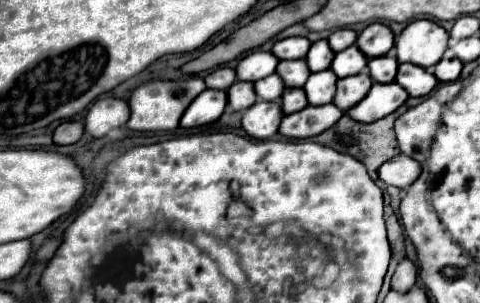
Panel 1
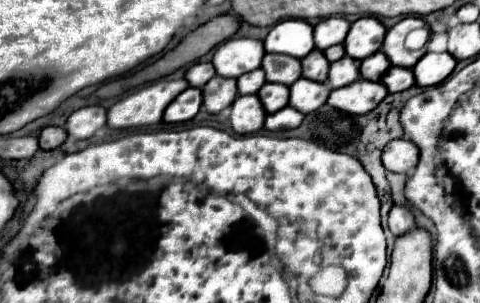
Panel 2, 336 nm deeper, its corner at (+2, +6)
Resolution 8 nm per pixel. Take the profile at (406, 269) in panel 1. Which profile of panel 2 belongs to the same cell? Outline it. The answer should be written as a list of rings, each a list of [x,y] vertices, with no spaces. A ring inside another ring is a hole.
[[[393,205],[389,211],[389,229],[393,235],[403,235],[415,227],[413,213],[403,205]]]

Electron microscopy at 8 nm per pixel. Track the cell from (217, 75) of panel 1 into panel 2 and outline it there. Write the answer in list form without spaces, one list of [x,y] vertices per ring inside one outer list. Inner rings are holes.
[[[197,63],[193,67],[187,69],[185,73],[185,81],[191,85],[191,87],[203,87],[211,77],[215,77],[215,69],[211,63]]]

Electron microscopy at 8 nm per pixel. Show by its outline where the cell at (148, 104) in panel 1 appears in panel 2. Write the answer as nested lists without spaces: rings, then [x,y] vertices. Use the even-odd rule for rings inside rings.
[[[159,79],[149,83],[135,93],[119,99],[107,109],[107,125],[111,129],[129,129],[129,127],[147,127],[161,121],[167,105],[189,87],[185,79],[169,81]]]

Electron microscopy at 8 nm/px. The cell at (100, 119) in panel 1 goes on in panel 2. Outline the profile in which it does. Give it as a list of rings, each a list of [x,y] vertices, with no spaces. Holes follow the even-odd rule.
[[[89,105],[83,109],[77,109],[69,115],[65,129],[75,139],[89,139],[97,129],[105,125],[105,109],[101,105]]]

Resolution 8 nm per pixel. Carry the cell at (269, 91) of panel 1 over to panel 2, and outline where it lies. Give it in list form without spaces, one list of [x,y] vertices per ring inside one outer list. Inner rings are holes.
[[[255,69],[255,71],[245,73],[237,79],[237,91],[239,91],[239,95],[253,95],[261,89],[263,83],[265,83],[263,69]]]

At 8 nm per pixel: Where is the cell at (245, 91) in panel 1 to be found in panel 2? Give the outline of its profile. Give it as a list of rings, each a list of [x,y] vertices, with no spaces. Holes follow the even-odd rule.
[[[213,77],[203,87],[203,105],[209,113],[219,113],[221,109],[229,107],[237,97],[237,81],[227,77]]]

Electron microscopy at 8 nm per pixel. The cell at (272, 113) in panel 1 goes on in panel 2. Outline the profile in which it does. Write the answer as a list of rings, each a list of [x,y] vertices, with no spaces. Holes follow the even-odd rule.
[[[239,95],[231,105],[231,127],[237,135],[257,133],[263,127],[265,111],[257,95]]]

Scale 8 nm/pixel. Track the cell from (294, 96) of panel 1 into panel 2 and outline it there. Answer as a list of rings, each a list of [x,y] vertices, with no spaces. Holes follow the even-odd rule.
[[[265,83],[259,89],[257,97],[261,99],[265,113],[275,113],[275,111],[279,111],[279,109],[283,109],[287,105],[287,101],[289,101],[289,87],[277,85],[277,83]]]

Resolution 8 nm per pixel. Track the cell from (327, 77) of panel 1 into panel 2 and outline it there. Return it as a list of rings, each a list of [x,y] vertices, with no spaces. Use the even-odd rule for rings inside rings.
[[[301,77],[289,87],[289,91],[291,91],[289,105],[301,113],[311,113],[317,111],[327,101],[331,87],[327,83],[317,83]]]

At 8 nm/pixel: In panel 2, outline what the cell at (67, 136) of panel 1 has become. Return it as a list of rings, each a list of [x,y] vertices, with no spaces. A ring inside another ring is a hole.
[[[45,127],[39,133],[39,147],[45,151],[51,151],[59,147],[67,139],[67,131],[63,127]]]

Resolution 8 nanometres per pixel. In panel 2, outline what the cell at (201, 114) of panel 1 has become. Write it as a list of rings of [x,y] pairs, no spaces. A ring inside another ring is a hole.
[[[185,89],[167,109],[165,109],[165,115],[163,115],[163,121],[165,123],[183,123],[183,121],[189,121],[197,115],[199,107],[201,107],[201,89]]]

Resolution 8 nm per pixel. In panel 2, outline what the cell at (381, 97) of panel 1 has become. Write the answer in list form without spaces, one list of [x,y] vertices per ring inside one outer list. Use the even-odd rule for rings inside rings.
[[[357,79],[351,85],[345,85],[341,89],[333,89],[329,93],[329,105],[351,113],[351,115],[365,115],[373,111],[387,95],[387,89],[383,83],[373,83],[365,79]]]

